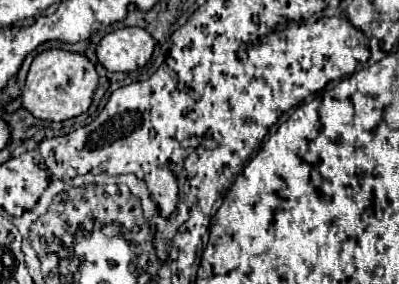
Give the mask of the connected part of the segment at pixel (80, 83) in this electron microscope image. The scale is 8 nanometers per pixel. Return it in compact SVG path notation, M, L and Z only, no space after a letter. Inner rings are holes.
M48 49L38 53L30 65L26 87L22 91L22 107L44 121L66 121L88 111L96 87L98 75L88 57L62 49Z

